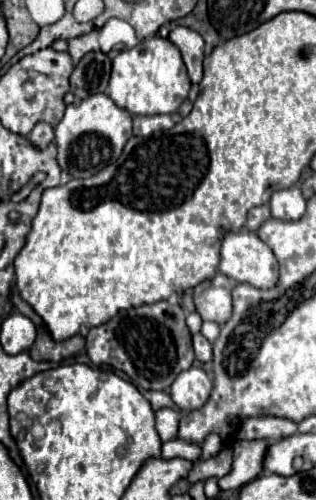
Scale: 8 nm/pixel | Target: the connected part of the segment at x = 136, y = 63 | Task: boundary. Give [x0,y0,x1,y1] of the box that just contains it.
[108,36,190,116]

